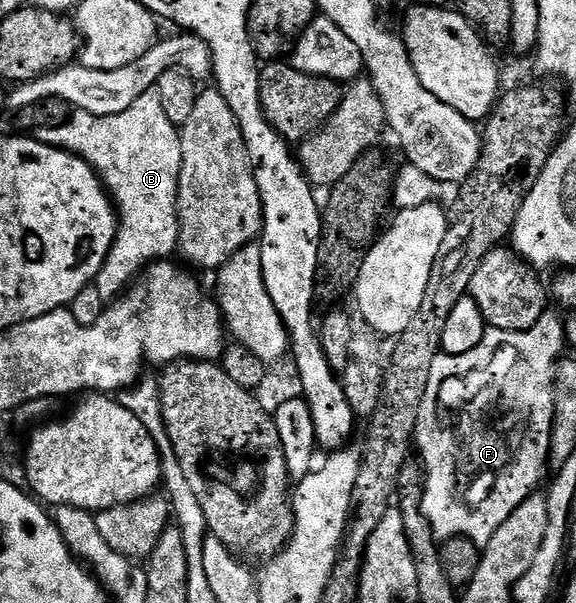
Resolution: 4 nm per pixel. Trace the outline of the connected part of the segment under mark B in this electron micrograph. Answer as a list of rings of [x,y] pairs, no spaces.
[[[157,90],[144,93],[132,106],[124,109],[124,113],[90,115],[87,111],[74,111],[71,116],[67,123],[59,127],[40,128],[36,131],[36,138],[41,143],[62,147],[65,151],[79,155],[88,166],[93,167],[116,208],[118,232],[104,265],[93,281],[93,285],[100,291],[100,297],[113,301],[151,263],[169,260],[173,256],[170,254],[178,251],[178,173],[182,164],[182,136],[176,124],[168,121]]]

